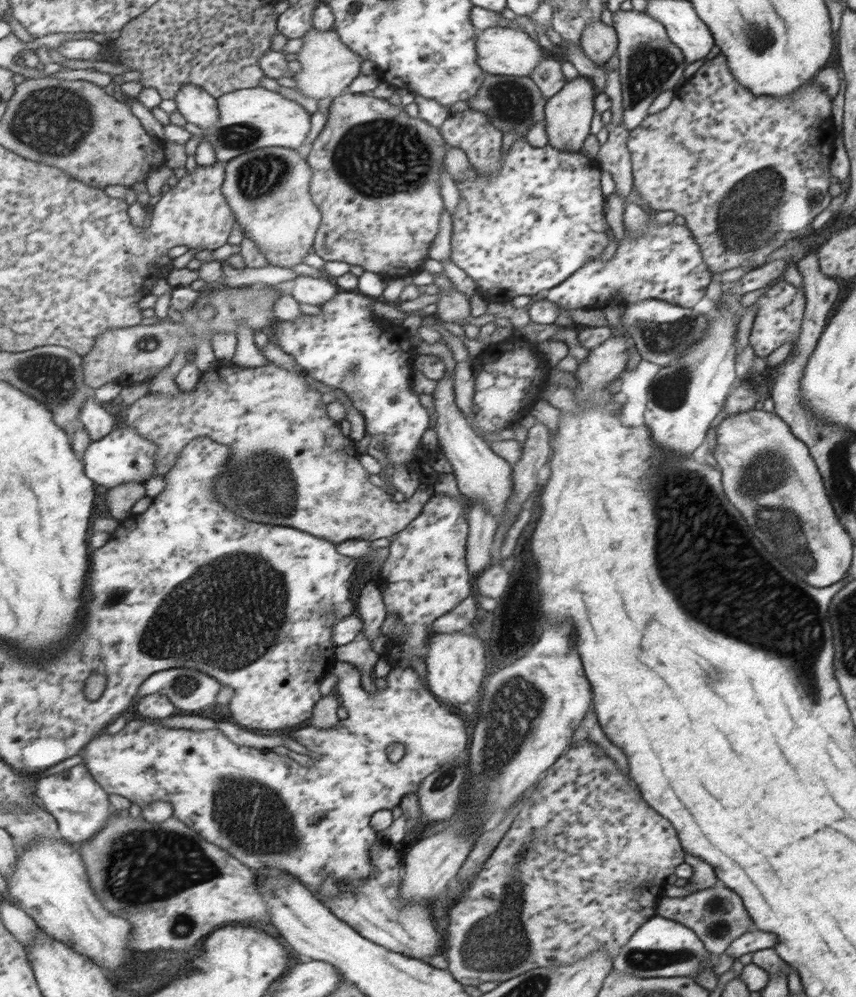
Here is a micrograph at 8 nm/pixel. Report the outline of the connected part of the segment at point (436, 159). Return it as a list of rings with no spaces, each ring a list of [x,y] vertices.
[[[347,93],[335,97],[329,107],[329,115],[322,131],[306,153],[309,164],[313,164],[313,200],[317,200],[317,206],[321,208],[320,212],[324,218],[324,222],[316,234],[313,252],[322,256],[326,261],[346,262],[349,265],[361,266],[367,274],[377,273],[391,278],[413,275],[419,270],[423,270],[422,266],[428,259],[427,254],[429,254],[431,242],[439,234],[439,222],[441,222],[441,214],[445,210],[440,180],[443,169],[446,170],[445,158],[447,158],[449,147],[439,128],[421,117],[412,117],[403,105],[390,104],[387,99],[375,98],[368,93]]]

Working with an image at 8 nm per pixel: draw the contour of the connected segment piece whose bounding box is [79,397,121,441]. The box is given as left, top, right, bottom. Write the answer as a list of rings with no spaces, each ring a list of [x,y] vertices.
[[[96,397],[88,398],[88,402],[81,409],[79,419],[83,422],[84,428],[89,432],[93,441],[111,435],[121,422],[121,417],[109,414],[103,406],[99,405]]]

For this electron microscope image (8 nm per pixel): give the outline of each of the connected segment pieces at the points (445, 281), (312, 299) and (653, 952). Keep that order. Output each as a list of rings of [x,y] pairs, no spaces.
[[[436,273],[433,275],[434,285],[441,291],[442,296],[437,301],[437,314],[442,321],[454,322],[464,326],[465,317],[469,317],[468,298],[460,294],[452,286],[451,280],[445,273]]]
[[[305,275],[298,277],[288,288],[292,296],[303,304],[313,304],[320,307],[341,291],[336,284],[331,284],[329,280],[323,278],[312,278]]]
[[[659,913],[648,919],[628,940],[625,947],[621,947],[619,954],[612,959],[612,970],[629,973],[637,978],[672,978],[691,977],[695,981],[701,975],[713,973],[717,964],[715,953],[709,952],[693,932],[693,929],[679,924],[677,921],[662,917]]]

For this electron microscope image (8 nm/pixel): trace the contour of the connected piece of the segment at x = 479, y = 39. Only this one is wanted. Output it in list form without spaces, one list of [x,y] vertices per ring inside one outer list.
[[[491,27],[479,31],[476,36],[477,63],[489,75],[528,77],[530,72],[543,60],[541,48],[523,30]]]

